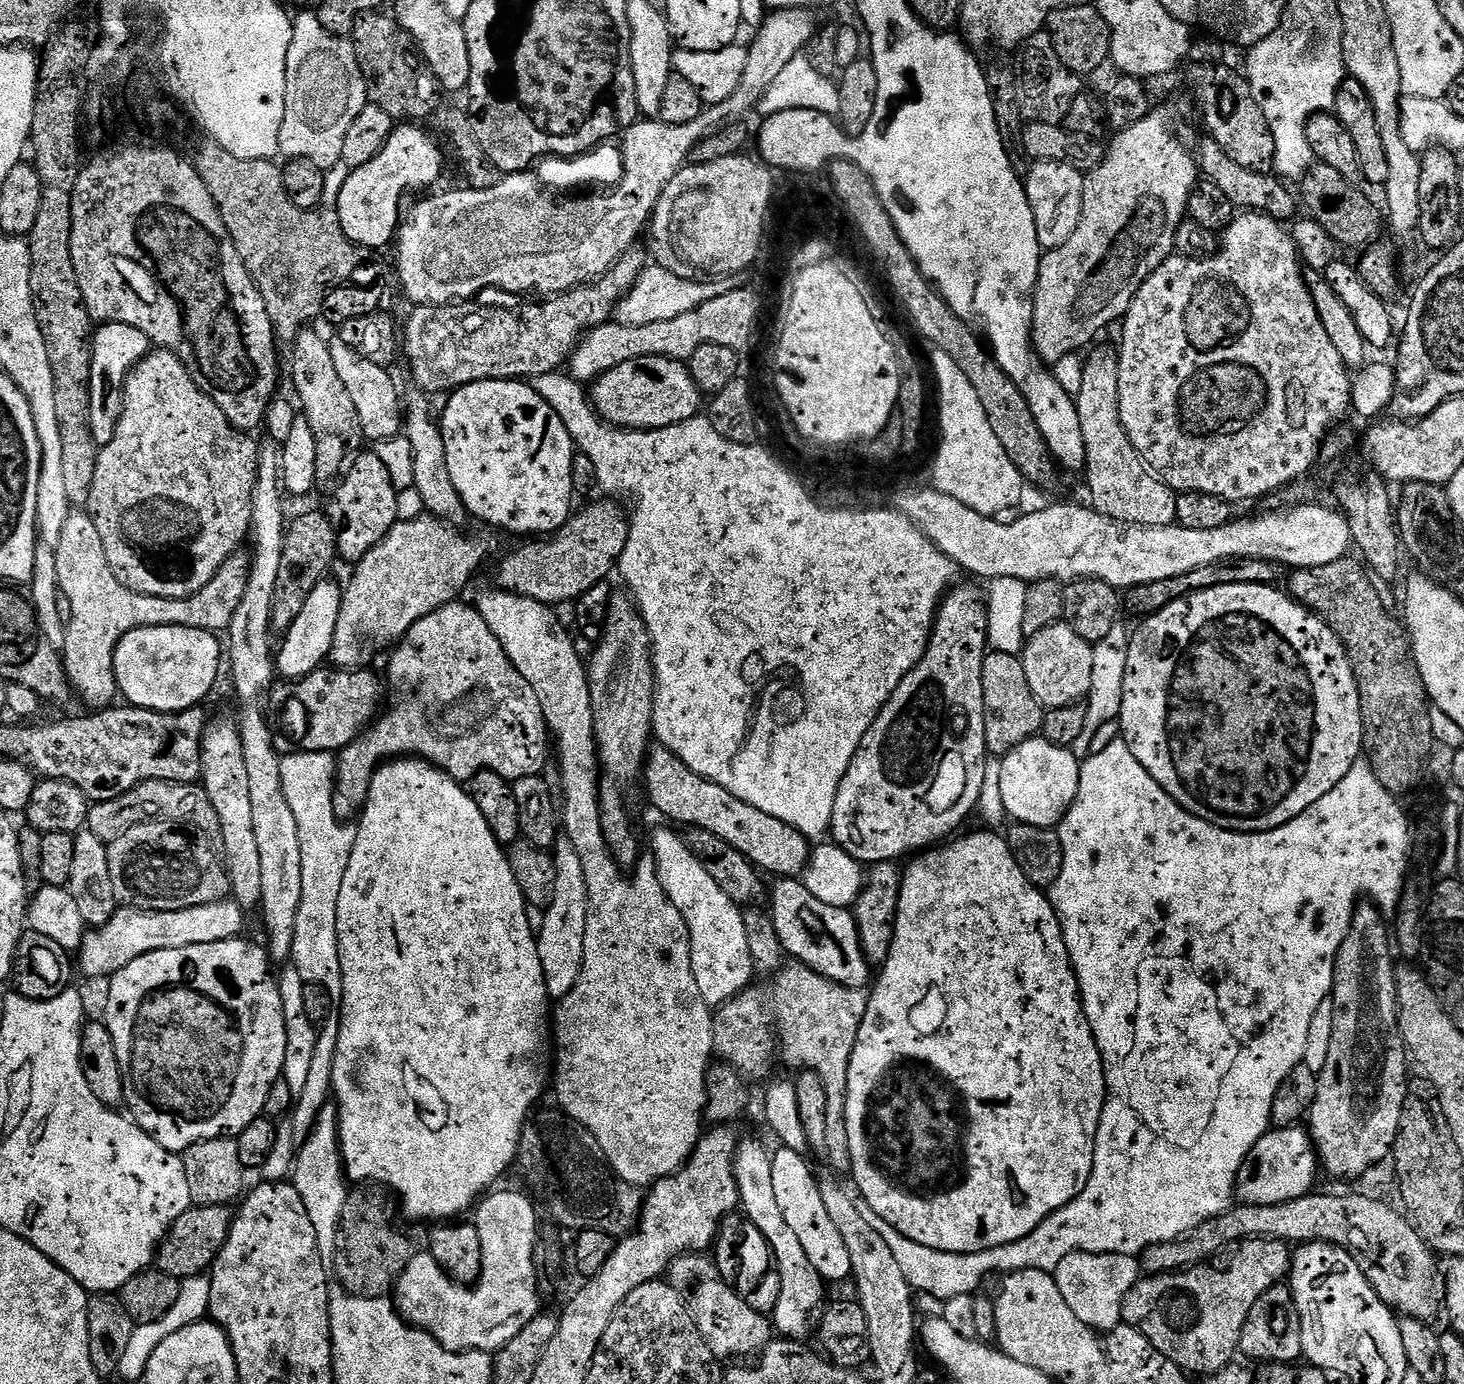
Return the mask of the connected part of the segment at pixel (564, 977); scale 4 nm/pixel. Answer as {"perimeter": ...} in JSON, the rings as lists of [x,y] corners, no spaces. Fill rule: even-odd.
{"perimeter":[[[561,838],[554,847],[556,877],[554,878],[554,902],[544,912],[544,924],[538,929],[538,958],[542,958],[542,974],[546,978],[546,990],[553,1001],[558,1002],[578,982],[582,974],[584,939],[586,938],[586,914],[588,891],[586,874],[582,870],[582,858],[574,850],[572,841]]]}

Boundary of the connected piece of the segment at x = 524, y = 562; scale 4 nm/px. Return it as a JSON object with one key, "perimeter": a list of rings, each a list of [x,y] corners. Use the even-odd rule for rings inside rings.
{"perimeter":[[[600,498],[592,503],[596,502],[581,512],[579,509],[551,538],[521,543],[524,545],[517,552],[510,553],[501,562],[496,572],[496,580],[500,583],[497,585],[505,591],[534,598],[549,606],[561,606],[567,600],[579,600],[590,586],[605,583],[608,575],[617,571],[622,550],[626,550],[630,516],[611,499]]]}

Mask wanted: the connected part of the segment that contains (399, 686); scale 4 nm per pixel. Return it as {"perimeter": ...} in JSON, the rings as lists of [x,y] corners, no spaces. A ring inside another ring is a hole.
{"perimeter":[[[453,602],[434,610],[395,645],[396,653],[388,664],[386,675],[386,684],[390,689],[386,707],[368,731],[338,754],[332,803],[339,819],[351,821],[361,811],[376,769],[397,758],[429,760],[461,782],[472,781],[480,772],[497,772],[509,782],[515,782],[527,776],[539,776],[545,771],[550,729],[542,702],[538,702],[534,686],[518,674],[506,650],[502,650],[502,642],[494,638],[480,613],[471,603],[464,603]]]}

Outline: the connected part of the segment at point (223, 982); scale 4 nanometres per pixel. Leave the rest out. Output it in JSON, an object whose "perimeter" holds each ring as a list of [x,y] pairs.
{"perimeter":[[[237,938],[235,940],[219,940],[218,942],[210,942],[206,946],[182,946],[182,950],[154,950],[150,954],[142,954],[142,958],[134,958],[134,962],[130,962],[130,966],[126,966],[122,970],[118,970],[107,981],[108,984],[108,1001],[104,1004],[104,1016],[108,1029],[110,1030],[110,1038],[114,1038],[114,1050],[118,1050],[118,1062],[120,1063],[120,1072],[123,1074],[128,1085],[126,1088],[126,1104],[132,1107],[130,1111],[131,1119],[136,1121],[136,1125],[144,1132],[149,1132],[154,1138],[154,1142],[161,1144],[166,1150],[183,1154],[187,1148],[194,1146],[198,1142],[206,1142],[207,1140],[223,1140],[225,1138],[235,1138],[240,1135],[242,1130],[246,1130],[246,1126],[250,1126],[250,1122],[261,1119],[264,1107],[266,1106],[266,1098],[270,1094],[270,1090],[274,1086],[274,1082],[281,1079],[283,1073],[283,1063],[286,1060],[286,1044],[287,1044],[287,1022],[286,1014],[283,1012],[282,994],[280,993],[280,982],[277,973],[273,970],[273,961],[268,955],[267,947],[251,944],[245,938]]]}

